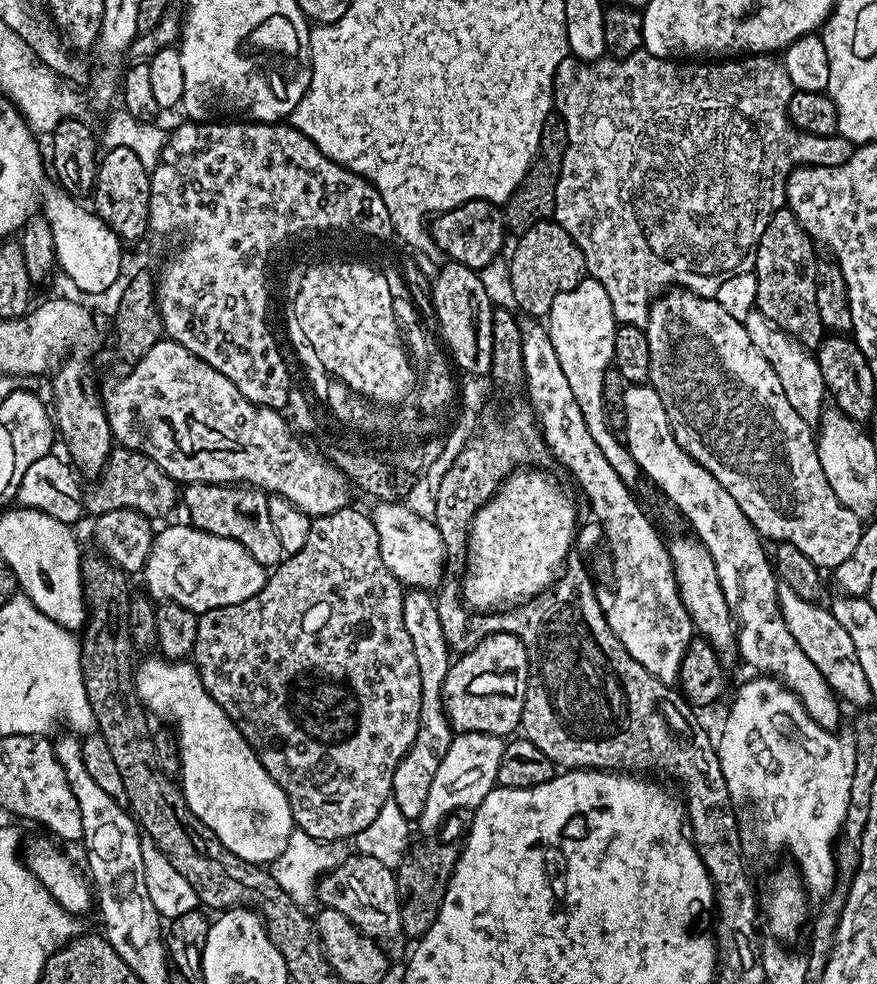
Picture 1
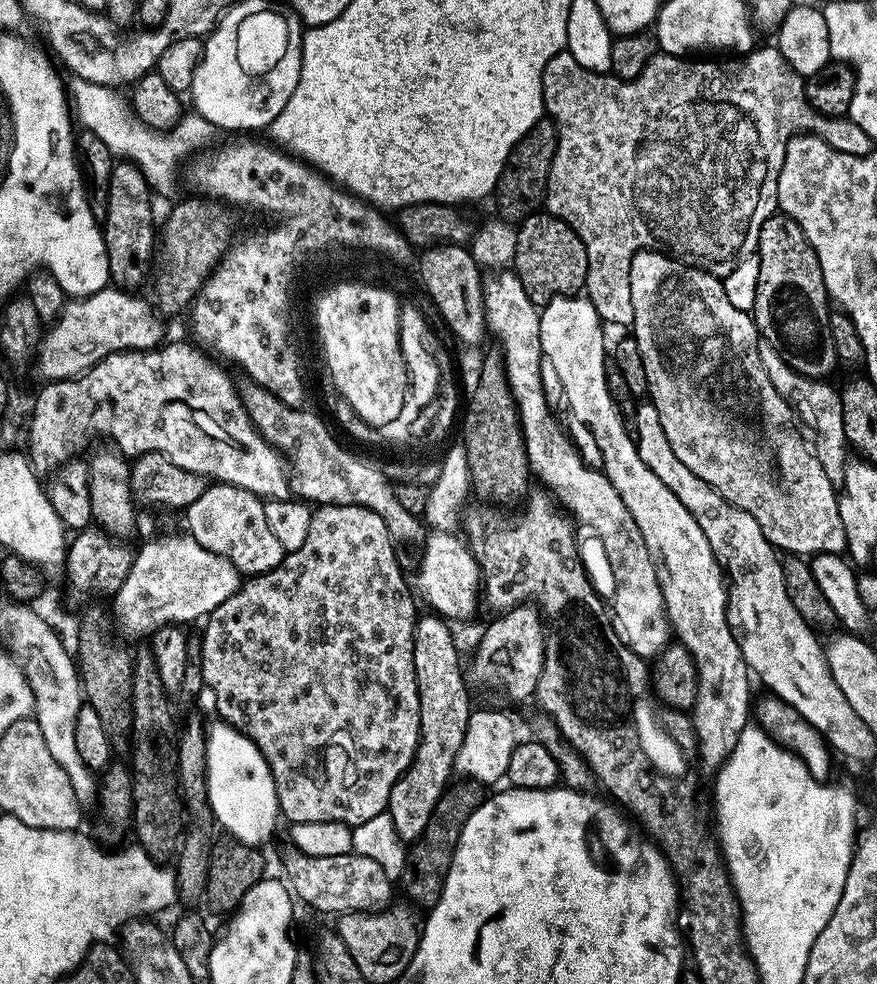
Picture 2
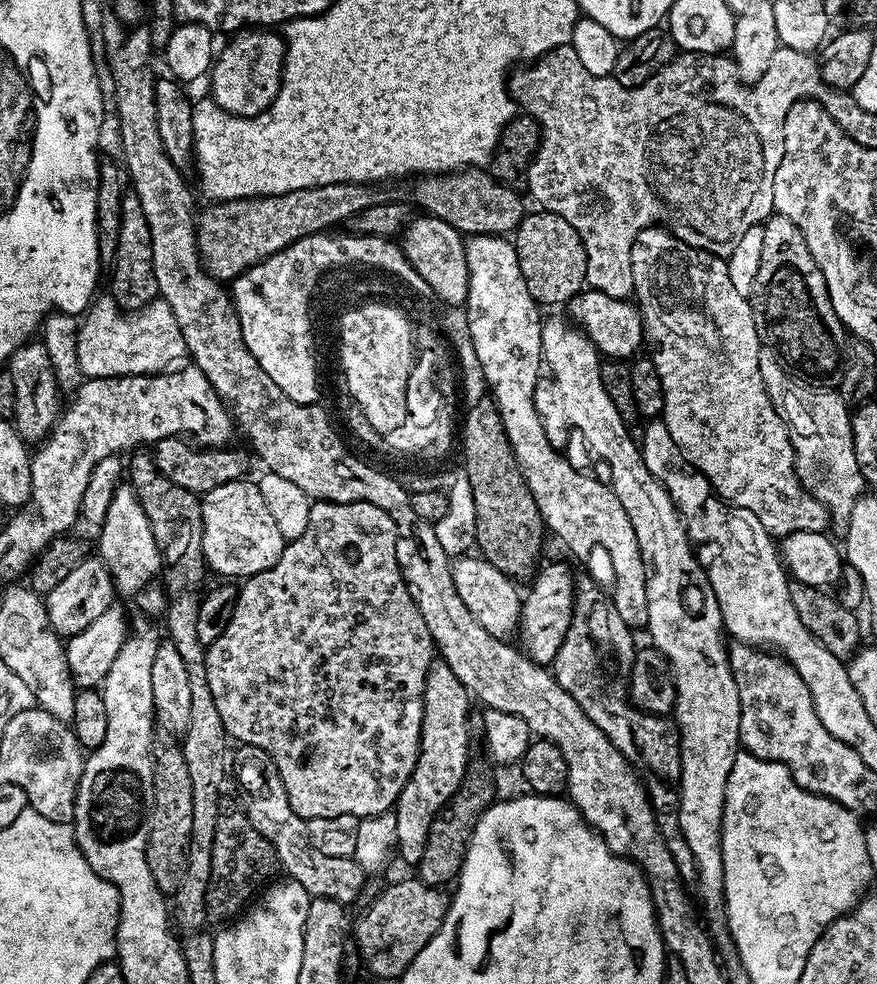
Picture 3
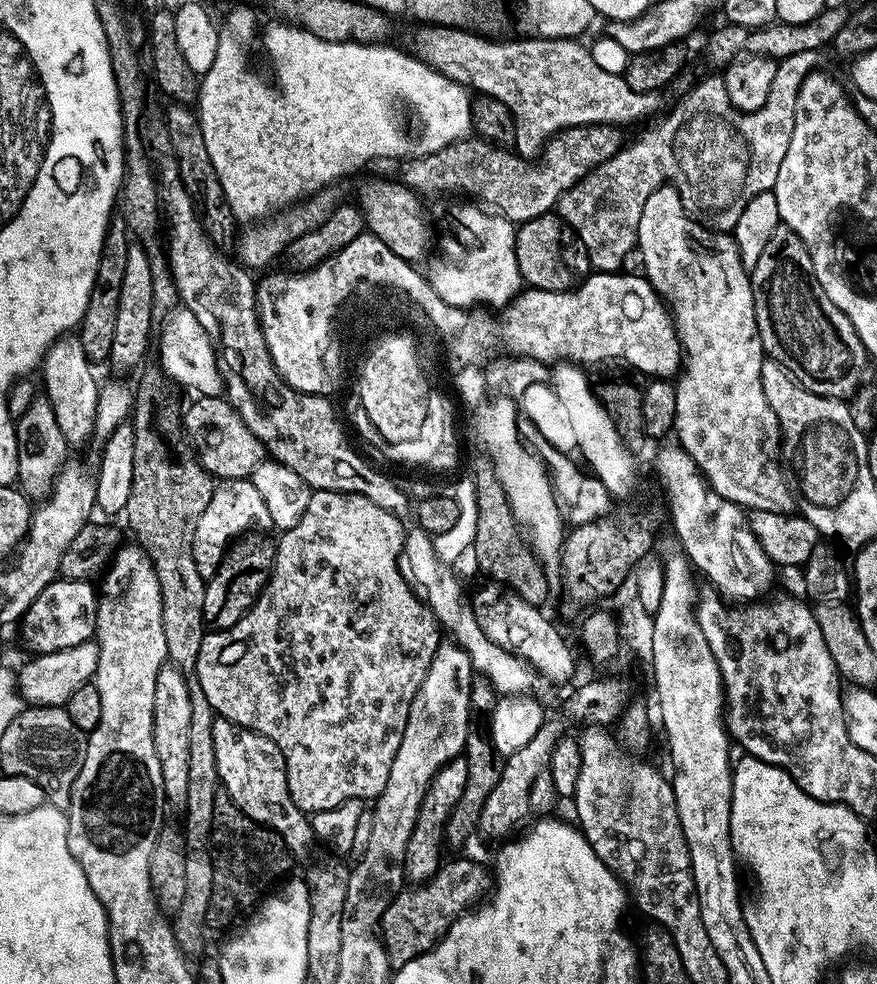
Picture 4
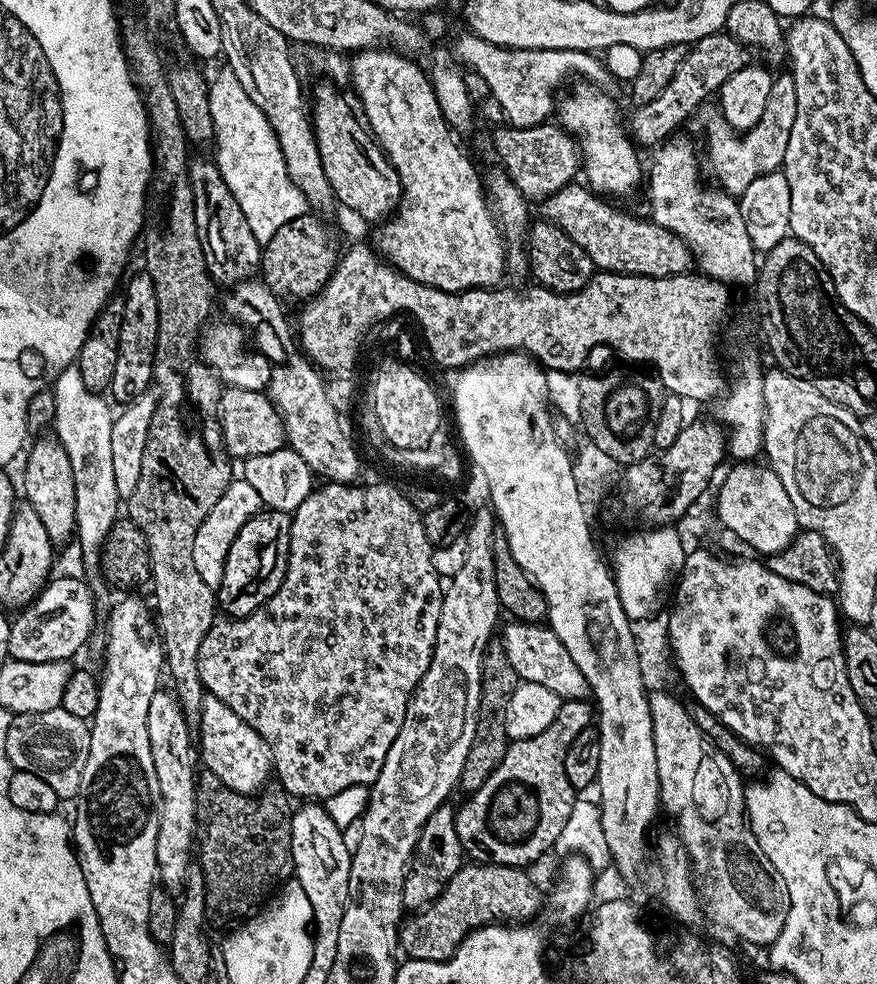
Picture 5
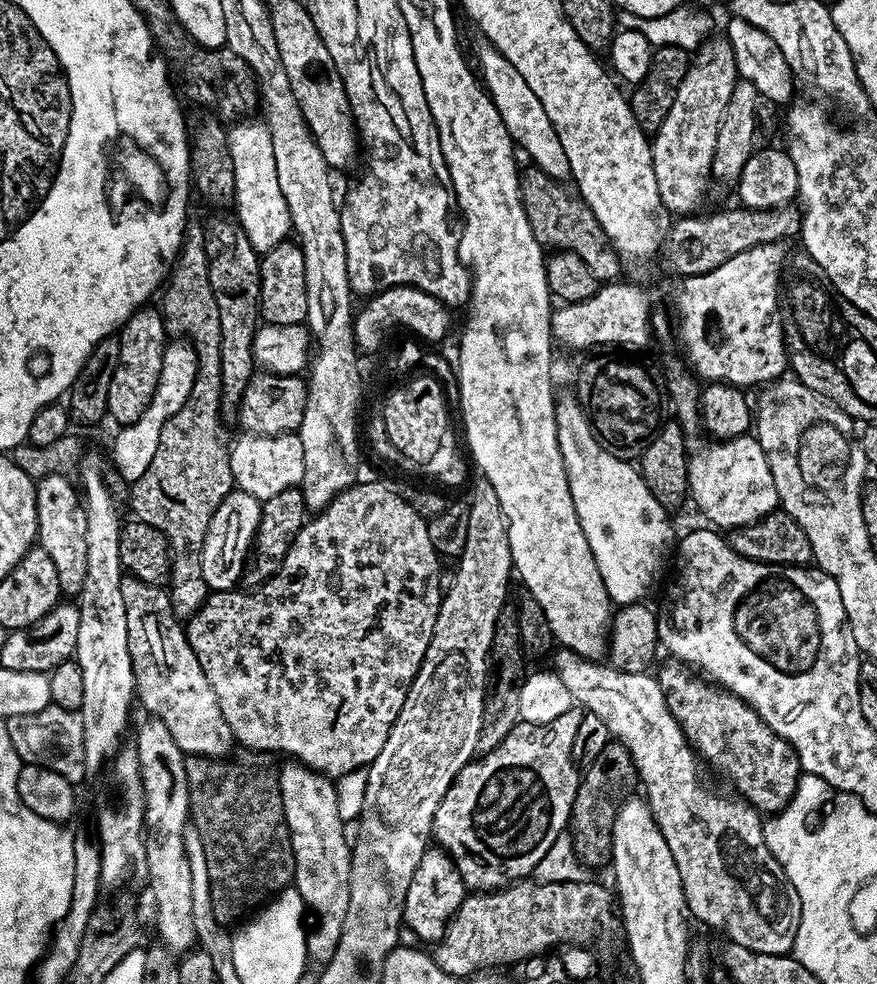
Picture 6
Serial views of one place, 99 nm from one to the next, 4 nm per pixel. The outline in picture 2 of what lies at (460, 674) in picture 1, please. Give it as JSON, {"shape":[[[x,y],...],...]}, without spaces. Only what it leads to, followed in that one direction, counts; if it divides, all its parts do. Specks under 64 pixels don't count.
{"shape":[[[532,606],[511,608],[495,618],[476,648],[472,665],[467,665],[467,683],[473,689],[501,688],[512,700],[531,701],[544,665],[545,621]]]}

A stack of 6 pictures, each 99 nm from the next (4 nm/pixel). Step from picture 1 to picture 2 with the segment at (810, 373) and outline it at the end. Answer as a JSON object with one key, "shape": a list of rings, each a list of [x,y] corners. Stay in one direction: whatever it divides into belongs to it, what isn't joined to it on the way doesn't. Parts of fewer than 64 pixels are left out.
{"shape":[[[761,339],[758,346],[758,354],[766,366],[766,374],[770,374],[770,382],[774,382],[774,390],[782,394],[787,404],[792,405],[797,417],[802,421],[803,427],[816,435],[814,440],[814,451],[818,462],[822,462],[822,470],[826,470],[826,478],[839,486],[844,482],[844,465],[850,459],[848,439],[844,437],[842,426],[842,402],[839,391],[831,388],[828,382],[820,378],[803,376],[801,372],[795,372],[786,361],[784,355],[766,339]]]}

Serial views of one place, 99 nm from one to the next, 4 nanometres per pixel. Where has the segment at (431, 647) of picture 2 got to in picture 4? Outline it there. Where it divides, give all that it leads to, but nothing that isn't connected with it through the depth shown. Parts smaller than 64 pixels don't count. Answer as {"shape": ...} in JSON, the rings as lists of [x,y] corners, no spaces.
{"shape":[[[462,758],[451,760],[445,768],[430,782],[424,795],[422,806],[418,810],[418,818],[414,822],[414,830],[410,834],[410,842],[406,842],[404,855],[404,879],[409,885],[425,884],[442,863],[440,851],[445,851],[444,827],[450,818],[450,810],[458,806],[458,798],[462,798],[462,790],[466,790],[466,762]]]}

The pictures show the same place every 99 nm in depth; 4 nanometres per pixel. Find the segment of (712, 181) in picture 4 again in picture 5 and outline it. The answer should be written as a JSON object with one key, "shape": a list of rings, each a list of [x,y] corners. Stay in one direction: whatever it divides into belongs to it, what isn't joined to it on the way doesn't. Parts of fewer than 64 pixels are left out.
{"shape":[[[784,74],[784,76],[777,75],[773,79],[772,93],[769,96],[769,102],[766,103],[765,113],[762,115],[761,121],[753,129],[741,134],[732,129],[722,118],[706,121],[704,128],[708,131],[708,152],[720,163],[719,187],[727,192],[729,196],[739,198],[750,182],[760,175],[777,171],[786,158],[786,146],[790,142],[790,130],[794,126],[794,118],[797,114],[798,94],[794,90],[794,78],[790,74]]]}

